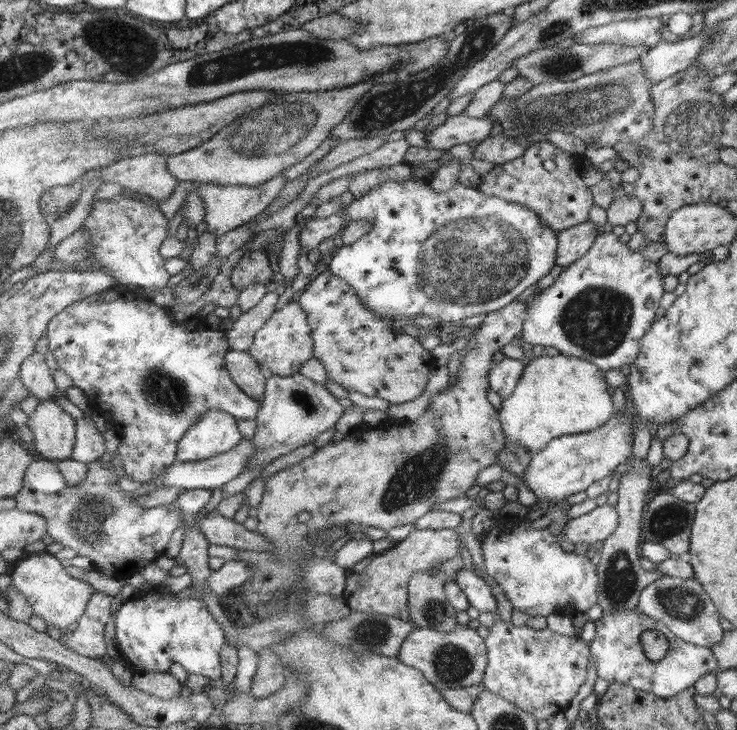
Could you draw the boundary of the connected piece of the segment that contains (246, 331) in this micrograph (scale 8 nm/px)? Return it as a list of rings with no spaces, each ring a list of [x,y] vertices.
[[[275,291],[269,292],[258,306],[245,311],[228,331],[232,348],[241,351],[250,350],[256,342],[257,332],[278,311],[278,304],[280,304],[280,295]]]

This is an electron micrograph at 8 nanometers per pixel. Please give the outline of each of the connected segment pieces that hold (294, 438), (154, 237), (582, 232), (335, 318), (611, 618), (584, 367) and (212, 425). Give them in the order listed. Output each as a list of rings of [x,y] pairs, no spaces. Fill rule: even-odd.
[[[302,372],[289,377],[269,375],[267,398],[259,418],[256,419],[259,423],[258,433],[251,440],[257,447],[257,452],[247,470],[262,469],[281,456],[286,456],[308,443],[314,443],[320,434],[336,427],[345,412],[346,408],[324,384],[310,380]]]
[[[123,192],[110,199],[95,199],[92,212],[81,226],[90,234],[93,256],[90,262],[100,264],[104,272],[116,278],[117,283],[137,284],[149,290],[167,288],[170,272],[163,255],[164,244],[170,238],[170,218],[162,212],[158,203],[151,205],[126,196]]]
[[[582,222],[570,228],[557,232],[558,250],[556,250],[556,265],[567,267],[581,256],[584,256],[590,246],[594,244],[594,238],[602,231],[594,222]]]
[[[327,269],[313,278],[300,303],[308,312],[315,340],[315,357],[322,360],[334,380],[346,388],[390,400],[393,404],[422,398],[432,370],[438,367],[434,352],[410,334],[396,333],[395,320],[372,311],[350,281]]]
[[[639,607],[630,611],[602,614],[594,623],[596,634],[589,643],[590,653],[596,666],[596,674],[609,684],[630,684],[637,690],[660,698],[670,698],[692,687],[705,674],[714,673],[719,669],[711,649],[678,638],[665,624],[652,620]],[[644,630],[658,630],[666,636],[669,647],[663,659],[651,661],[644,654],[640,643],[640,636]]]
[[[559,353],[555,356],[543,354],[532,357],[525,366],[524,374],[514,392],[502,401],[501,422],[506,439],[526,451],[527,456],[541,452],[554,438],[560,435],[574,435],[590,432],[607,424],[615,413],[611,395],[608,393],[605,372],[589,360],[566,356]]]
[[[214,409],[184,436],[178,459],[182,462],[207,460],[231,452],[244,440],[240,419],[224,409]]]

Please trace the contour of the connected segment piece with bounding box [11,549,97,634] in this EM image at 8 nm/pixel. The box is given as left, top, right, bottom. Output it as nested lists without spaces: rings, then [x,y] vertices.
[[[55,549],[42,553],[26,553],[22,560],[17,561],[18,566],[11,573],[12,584],[28,598],[34,608],[33,614],[43,618],[48,624],[54,624],[63,634],[72,633],[70,626],[79,622],[86,614],[88,604],[97,592],[92,582],[74,578],[56,558]]]

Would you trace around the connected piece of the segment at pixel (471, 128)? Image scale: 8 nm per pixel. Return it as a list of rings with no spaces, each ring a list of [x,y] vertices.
[[[462,113],[448,117],[444,124],[425,135],[430,148],[448,149],[456,144],[472,144],[490,136],[496,124],[490,117],[474,118]]]

